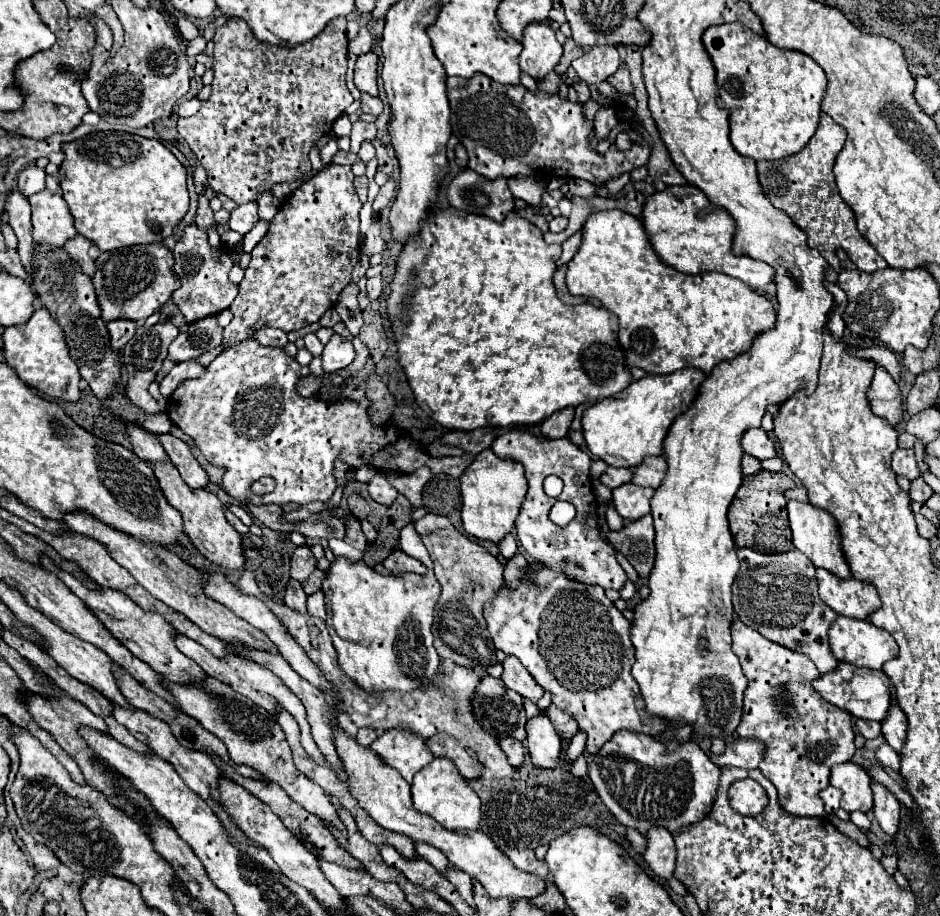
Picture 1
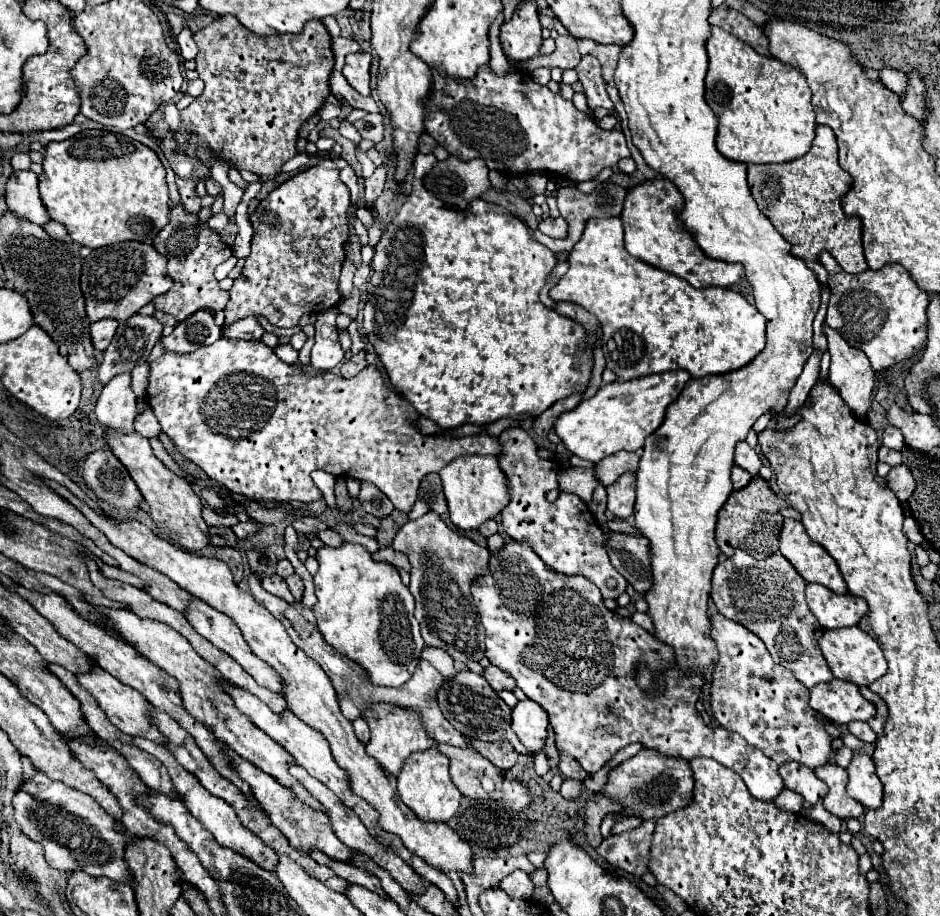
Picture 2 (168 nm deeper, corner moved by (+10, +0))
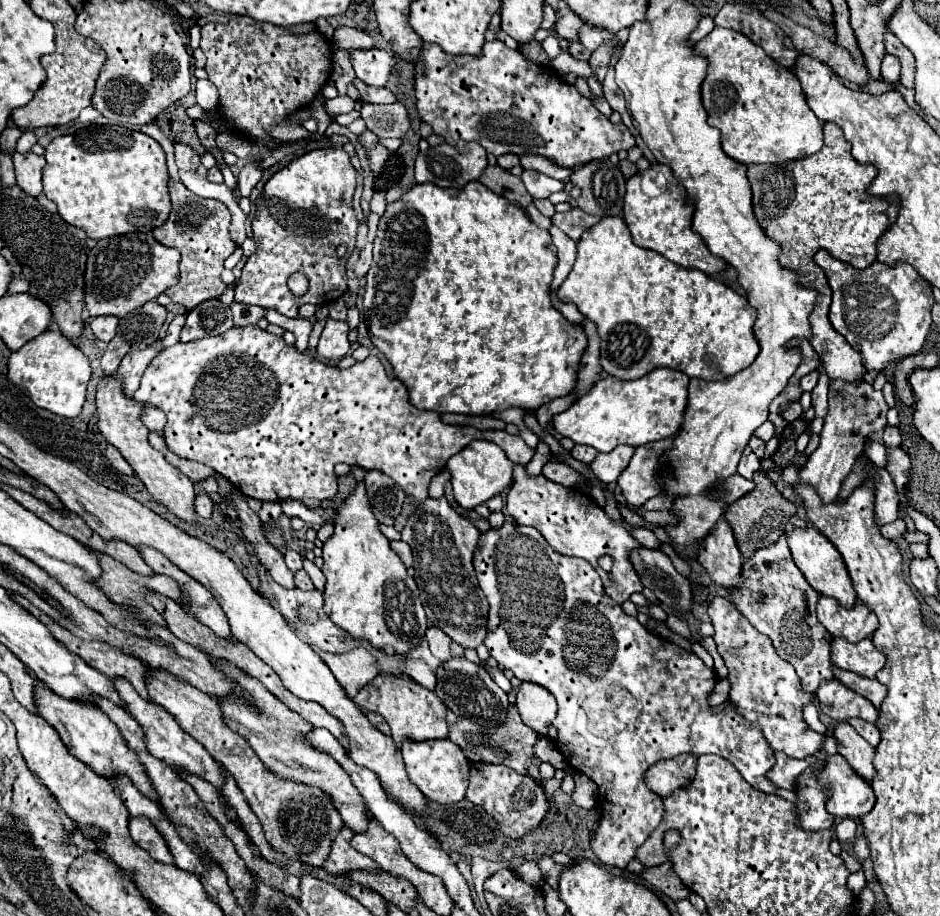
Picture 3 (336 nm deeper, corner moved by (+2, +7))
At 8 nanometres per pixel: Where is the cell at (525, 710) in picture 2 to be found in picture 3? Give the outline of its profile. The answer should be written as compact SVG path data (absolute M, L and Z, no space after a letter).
M522 683L516 691L516 707L530 729L542 737L548 735L548 727L556 717L556 701L544 687Z

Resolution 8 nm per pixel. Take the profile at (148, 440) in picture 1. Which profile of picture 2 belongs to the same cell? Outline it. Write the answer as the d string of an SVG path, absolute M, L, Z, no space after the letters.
M130 372L114 376L102 390L96 416L102 428L110 428L116 432L134 432L134 418L136 418L136 394L130 388Z

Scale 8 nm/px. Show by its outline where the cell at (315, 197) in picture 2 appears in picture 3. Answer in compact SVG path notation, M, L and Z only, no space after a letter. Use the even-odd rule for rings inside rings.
M328 147L310 151L288 167L274 173L266 185L262 195L256 199L256 217L252 221L256 253L248 257L240 279L234 285L236 301L246 305L260 305L266 309L274 309L286 317L298 317L298 307L304 303L314 305L330 305L348 289L346 277L346 259L338 259L336 247L340 243L348 245L348 253L354 251L356 243L356 215L352 211L352 197L356 189L356 169L350 163L348 153L342 147ZM292 273L304 273L308 279L308 291L302 297L292 295L288 289L288 277Z

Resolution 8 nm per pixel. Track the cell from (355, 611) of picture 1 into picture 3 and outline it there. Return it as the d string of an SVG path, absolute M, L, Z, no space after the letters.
M358 483L356 491L338 507L338 517L334 525L334 533L322 547L324 567L322 573L326 575L326 589L324 589L324 611L332 619L334 625L350 633L354 639L366 639L372 647L380 651L394 651L398 655L408 655L410 649L418 647L424 639L428 629L428 621L420 603L420 593L414 579L406 573L404 563L400 557L390 549L390 541L380 533L376 517L370 513L368 497L364 483Z

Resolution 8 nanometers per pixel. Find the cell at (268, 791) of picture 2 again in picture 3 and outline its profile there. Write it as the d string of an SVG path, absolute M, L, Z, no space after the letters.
M342 827L336 835L336 839L332 841L330 847L330 855L324 861L324 869L328 873L346 873L350 869L366 869L366 871L378 871L380 867L366 855L358 853L352 845L350 845L350 837L352 831L348 827Z

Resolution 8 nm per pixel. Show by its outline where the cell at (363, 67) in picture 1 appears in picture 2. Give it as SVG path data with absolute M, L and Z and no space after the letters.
M366 52L348 54L342 70L348 84L364 96L370 94L370 64L372 64L372 54Z

